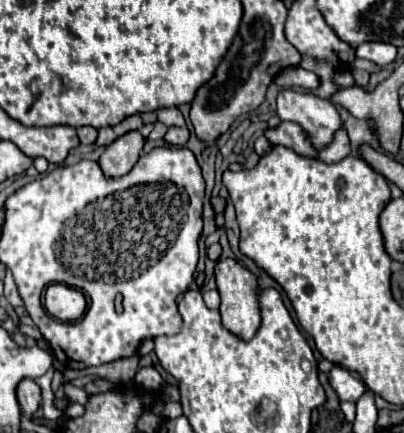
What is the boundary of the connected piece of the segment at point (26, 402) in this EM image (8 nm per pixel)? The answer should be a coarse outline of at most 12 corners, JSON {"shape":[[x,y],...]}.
{"shape":[[24,378],[16,396],[24,414],[34,414],[40,406],[40,388]]}

